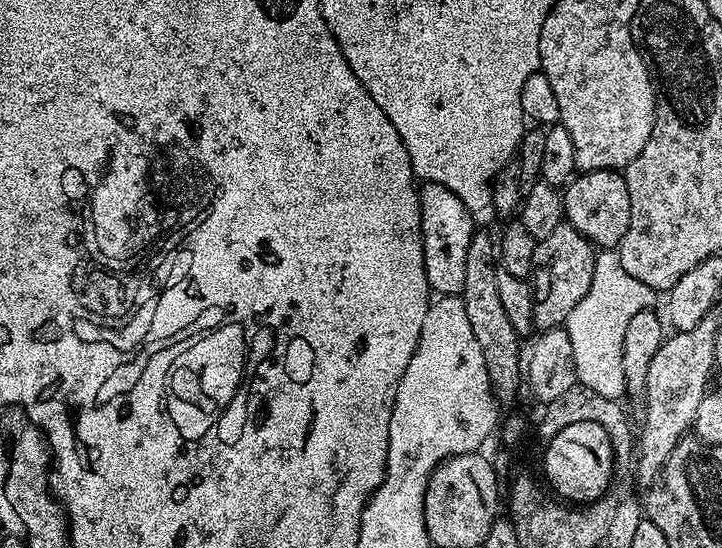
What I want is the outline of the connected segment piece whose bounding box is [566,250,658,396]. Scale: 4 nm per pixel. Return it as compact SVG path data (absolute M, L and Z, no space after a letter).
M597 251L590 290L586 298L570 310L566 325L570 346L574 346L576 378L581 385L610 396L620 392L621 381L626 379L626 374L622 374L622 338L626 338L626 322L630 322L634 314L649 311L656 299L657 293L646 286L646 282L638 282L638 278L630 278L630 274L622 270L619 251Z

